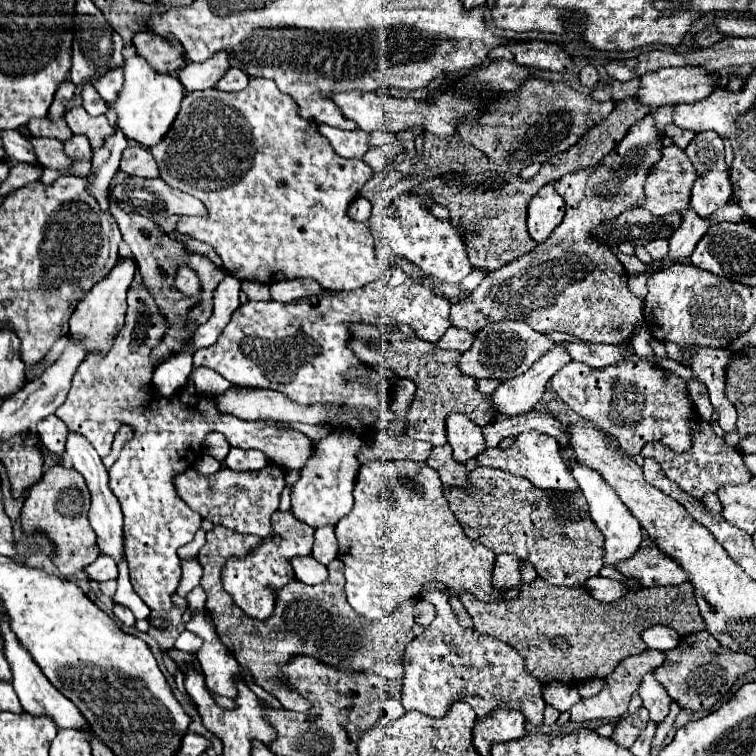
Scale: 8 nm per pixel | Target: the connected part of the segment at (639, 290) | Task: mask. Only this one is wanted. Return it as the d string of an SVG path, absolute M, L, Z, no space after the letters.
M640 274L640 276L630 276L628 280L628 288L632 290L634 296L638 298L644 298L646 296L646 280L648 280L648 274Z

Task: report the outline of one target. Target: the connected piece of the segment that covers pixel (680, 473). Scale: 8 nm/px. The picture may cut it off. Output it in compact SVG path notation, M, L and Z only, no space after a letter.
M694 420L690 430L692 430L692 448L688 452L676 454L674 450L668 450L660 442L648 442L642 448L642 456L654 458L662 466L666 476L674 480L680 488L684 488L684 492L688 492L692 498L702 498L706 492L716 492L724 484L746 484L752 478L752 474L746 470L742 462L742 454L736 448L728 446L720 436L716 436L710 422Z

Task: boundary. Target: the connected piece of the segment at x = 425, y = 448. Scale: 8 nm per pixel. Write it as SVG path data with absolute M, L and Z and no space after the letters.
M378 432L370 444L364 444L360 450L360 462L372 460L372 458L410 458L410 460L426 460L430 456L432 444L430 442L416 442L408 436L392 438L386 436L386 432Z

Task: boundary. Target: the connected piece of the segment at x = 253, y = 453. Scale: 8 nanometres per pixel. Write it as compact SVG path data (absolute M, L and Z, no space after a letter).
M231 447L228 458L224 458L224 466L234 468L234 470L256 470L268 464L270 464L270 458L260 450Z

